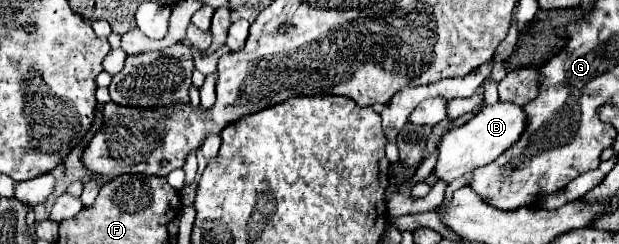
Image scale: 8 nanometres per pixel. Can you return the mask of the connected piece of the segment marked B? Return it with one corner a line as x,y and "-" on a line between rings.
501,100
491,106
485,106
473,120
469,120
457,130
443,134
439,144
439,160
435,166
437,176
445,182
453,182
461,174
473,172
475,168
493,162
495,158
499,158
499,154
507,152
519,140
519,134
523,134
525,128
527,128
527,114
523,106

